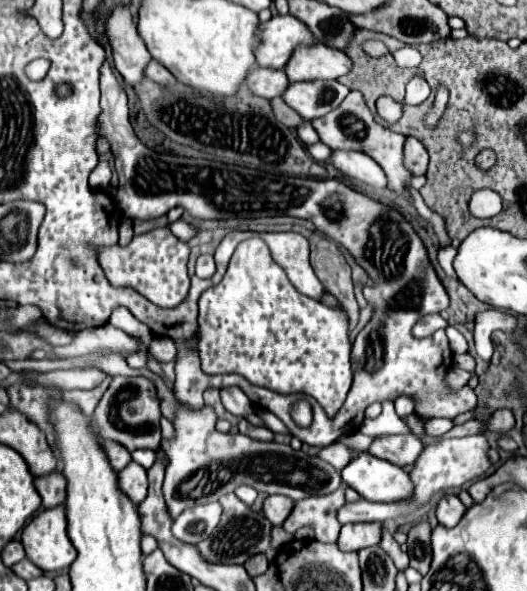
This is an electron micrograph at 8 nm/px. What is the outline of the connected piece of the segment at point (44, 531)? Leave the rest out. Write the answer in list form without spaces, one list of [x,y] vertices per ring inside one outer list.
[[[65,505],[39,511],[23,529],[21,541],[27,559],[43,571],[67,569],[77,557],[77,551],[67,537]]]

